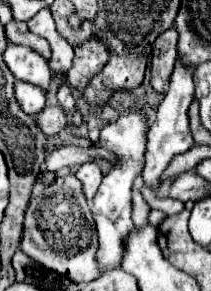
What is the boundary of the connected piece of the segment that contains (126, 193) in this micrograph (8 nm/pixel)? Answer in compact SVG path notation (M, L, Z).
M130 112L118 116L116 122L110 122L102 128L100 140L96 146L110 150L116 156L116 164L112 164L110 172L102 178L102 184L98 188L98 194L94 196L94 220L98 226L100 236L100 248L98 248L98 264L100 270L106 272L112 266L120 264L120 258L124 254L124 238L128 232L134 230L132 222L132 184L134 178L142 174L144 170L144 152L146 152L146 132L148 132L148 116L140 112Z

